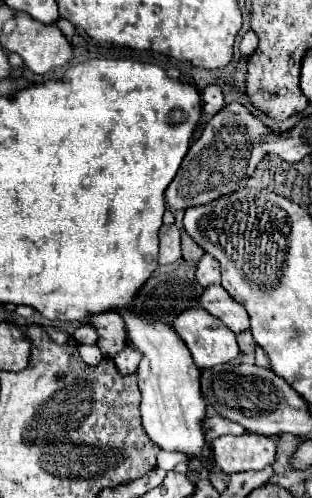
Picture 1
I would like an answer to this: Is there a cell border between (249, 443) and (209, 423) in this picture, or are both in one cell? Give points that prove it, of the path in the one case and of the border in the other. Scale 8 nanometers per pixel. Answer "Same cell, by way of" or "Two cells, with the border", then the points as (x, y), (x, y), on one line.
Two cells, with the border (209, 444), (213, 440), (216, 440), (217, 438), (220, 438), (224, 435), (241, 435), (246, 434), (246, 432)

